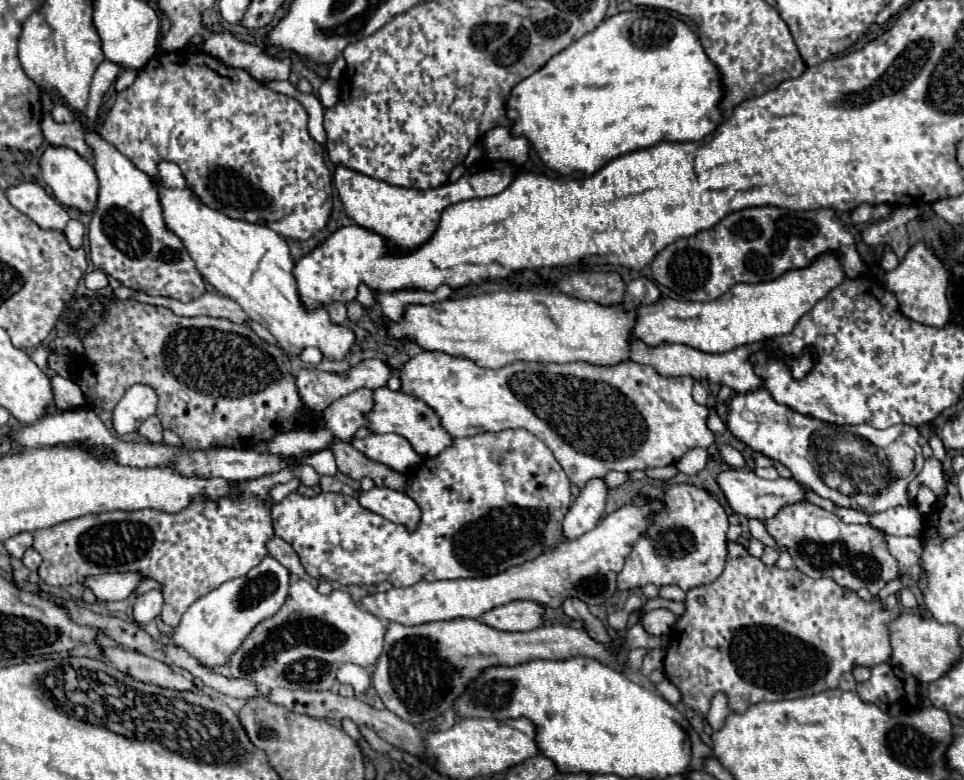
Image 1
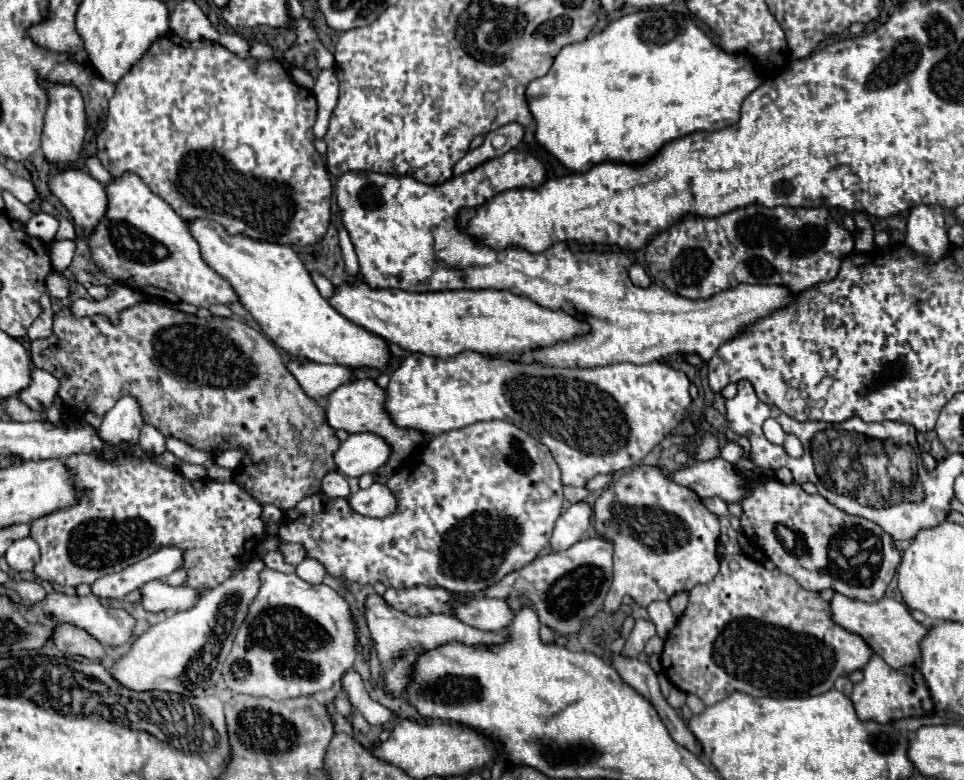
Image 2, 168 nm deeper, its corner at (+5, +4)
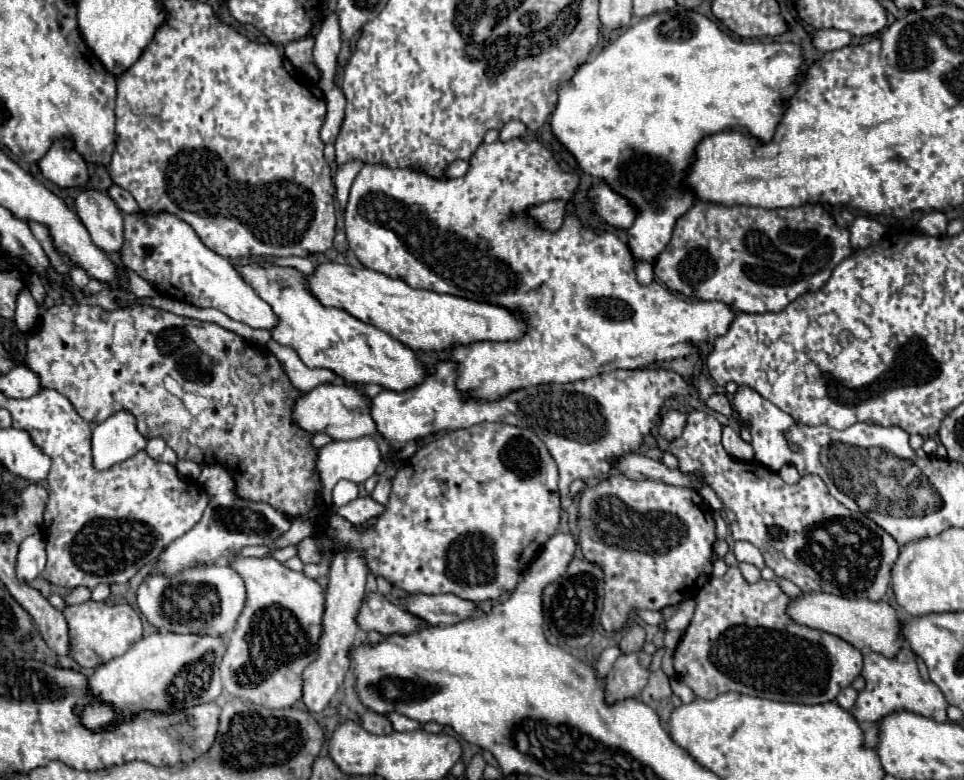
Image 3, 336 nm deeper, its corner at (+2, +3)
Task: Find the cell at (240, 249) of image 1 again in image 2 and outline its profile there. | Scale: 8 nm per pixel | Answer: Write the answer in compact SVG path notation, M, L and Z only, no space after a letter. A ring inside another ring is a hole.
M193 221L189 225L193 237L199 241L201 245L201 255L207 261L209 267L213 267L221 277L225 277L233 289L239 295L241 305L251 311L253 319L259 323L263 335L267 335L277 347L281 347L283 351L287 351L293 357L299 359L309 359L315 363L337 363L349 369L377 369L377 371L385 371L391 359L387 341L355 323L351 323L349 319L345 319L341 313L337 313L327 299L321 297L321 293L317 291L309 271L305 269L305 265L301 263L301 259L297 257L297 253L289 247L289 245L279 245L279 243L263 243L263 241L249 241L249 237L231 237L229 233L225 233L225 229L221 229L221 225L217 225L215 221Z

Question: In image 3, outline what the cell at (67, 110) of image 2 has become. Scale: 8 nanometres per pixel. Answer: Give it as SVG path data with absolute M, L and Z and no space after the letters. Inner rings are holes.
M58 138L40 160L42 174L60 188L84 186L88 180L88 166L82 154L74 148L72 138Z

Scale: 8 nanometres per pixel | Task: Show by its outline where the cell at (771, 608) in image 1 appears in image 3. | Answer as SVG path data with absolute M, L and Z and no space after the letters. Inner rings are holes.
M730 566L722 578L712 576L696 594L694 618L674 650L676 678L690 686L698 698L716 698L724 692L740 692L798 704L832 702L838 692L850 686L862 672L864 656L858 648L834 634L792 622L792 618L788 618L788 604L792 604L792 598L776 580L758 580L756 584L750 584L744 580L738 566Z

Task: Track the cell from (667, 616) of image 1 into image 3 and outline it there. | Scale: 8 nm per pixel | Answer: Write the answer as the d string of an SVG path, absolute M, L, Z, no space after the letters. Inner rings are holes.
M636 652L618 656L610 674L606 676L606 700L616 702L638 696L640 690L646 686L648 676L650 672L640 666Z

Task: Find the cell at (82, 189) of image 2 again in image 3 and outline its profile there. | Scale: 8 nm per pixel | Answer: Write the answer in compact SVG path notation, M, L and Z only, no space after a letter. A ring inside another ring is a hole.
M84 188L76 196L74 206L92 242L104 252L118 252L124 238L122 238L122 212L116 208L114 200L106 192Z

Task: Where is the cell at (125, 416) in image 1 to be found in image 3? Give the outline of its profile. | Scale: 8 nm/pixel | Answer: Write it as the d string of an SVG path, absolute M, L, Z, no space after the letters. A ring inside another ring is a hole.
M128 410L112 414L92 432L92 460L98 470L128 460L144 446L146 438L136 430L136 418Z

